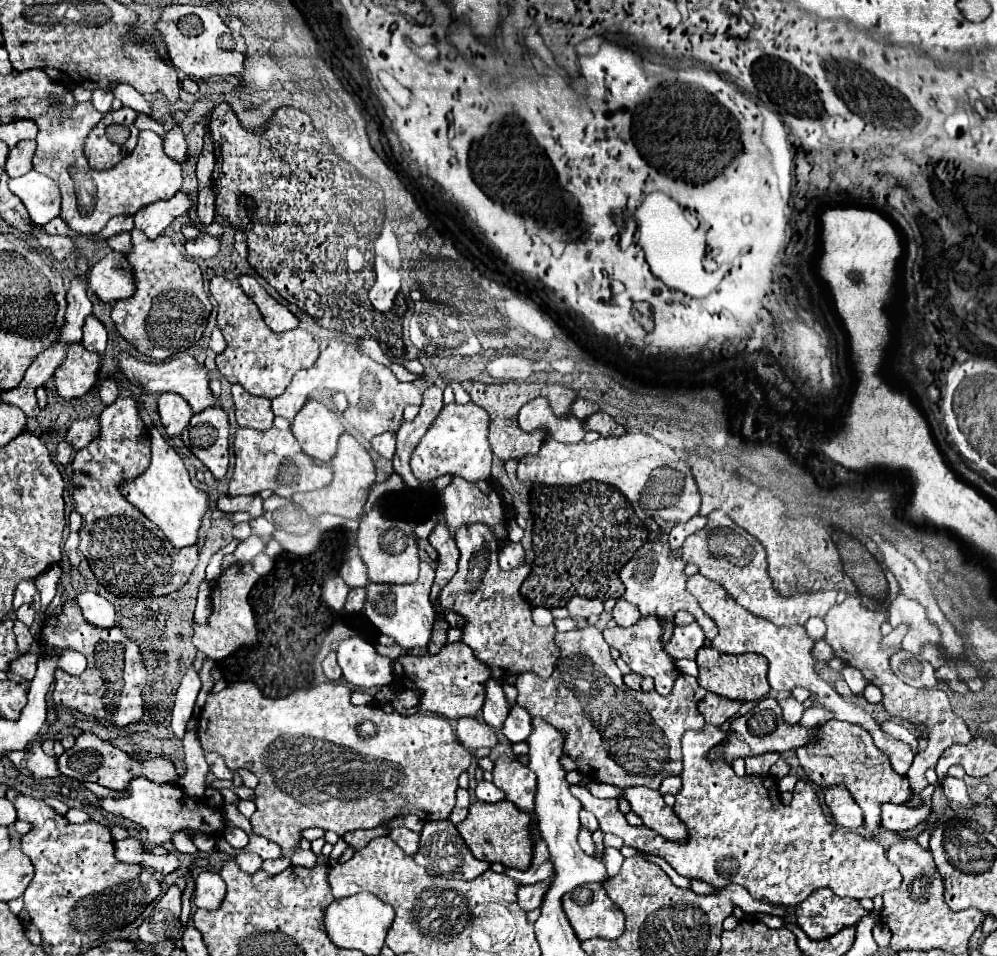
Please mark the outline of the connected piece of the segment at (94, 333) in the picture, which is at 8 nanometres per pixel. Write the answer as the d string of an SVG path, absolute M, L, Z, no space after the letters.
M90 314L86 318L86 324L84 324L84 338L82 338L82 346L90 352L98 352L102 354L106 350L106 342L108 342L108 334L106 334L106 328L102 326L102 322Z

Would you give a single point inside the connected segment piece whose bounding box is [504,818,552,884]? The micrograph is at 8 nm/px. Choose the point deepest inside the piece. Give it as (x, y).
(541, 868)

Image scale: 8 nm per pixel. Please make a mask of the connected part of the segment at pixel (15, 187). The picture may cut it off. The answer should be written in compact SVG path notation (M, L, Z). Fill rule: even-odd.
M30 170L20 178L12 178L8 186L22 200L34 224L44 226L60 216L60 190L52 178Z

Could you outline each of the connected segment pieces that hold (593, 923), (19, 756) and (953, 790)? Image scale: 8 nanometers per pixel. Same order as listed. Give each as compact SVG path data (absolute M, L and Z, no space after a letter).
M582 884L564 894L562 908L578 936L588 938L620 938L624 932L624 914L606 896L602 884Z
M40 740L34 741L32 746L28 746L24 752L6 752L4 754L20 772L22 772L22 764L28 776L32 776L34 780L46 780L46 778L54 778L60 772L56 770L56 758L46 756L42 752Z
M946 776L942 780L942 790L946 794L946 798L954 804L960 804L960 806L972 806L968 794L966 794L966 784L964 780L958 780L958 778L952 778L952 776Z

